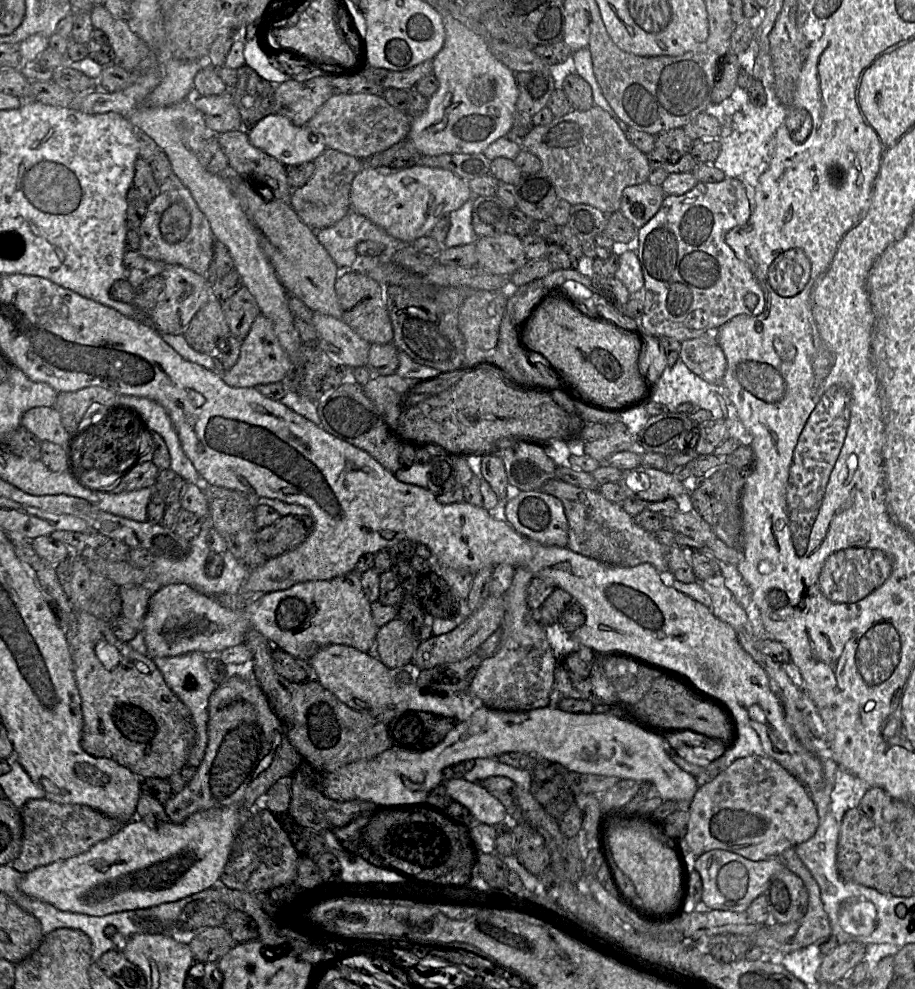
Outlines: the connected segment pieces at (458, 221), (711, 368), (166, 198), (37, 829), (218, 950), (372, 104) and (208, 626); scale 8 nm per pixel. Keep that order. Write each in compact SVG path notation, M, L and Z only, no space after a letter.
M472 195L459 209L452 211L448 215L450 228L444 241L444 247L449 248L454 246L475 243L479 238L472 228L472 206L475 197L477 196Z
M714 334L681 342L679 358L695 375L711 385L723 384L726 357Z
M175 174L159 185L159 193L148 203L145 217L137 230L140 236L138 251L144 257L166 265L181 265L197 274L207 275L216 239L191 192Z
M46 798L28 800L19 810L23 822L22 847L11 865L20 873L80 855L118 833L125 825L89 806L61 804Z
M207 927L193 932L188 938L195 962L218 962L234 946L235 942L224 927Z
M350 92L332 95L306 126L323 135L327 148L364 160L408 138L411 122L406 112L391 106L382 95Z
M354 570L330 580L306 581L286 590L256 596L238 611L224 607L214 597L187 584L169 584L152 595L141 630L147 655L157 658L191 652L218 655L226 648L244 643L251 628L263 634L274 647L305 664L318 650L331 644L373 653L379 629L374 623L371 602L362 588L360 574Z

